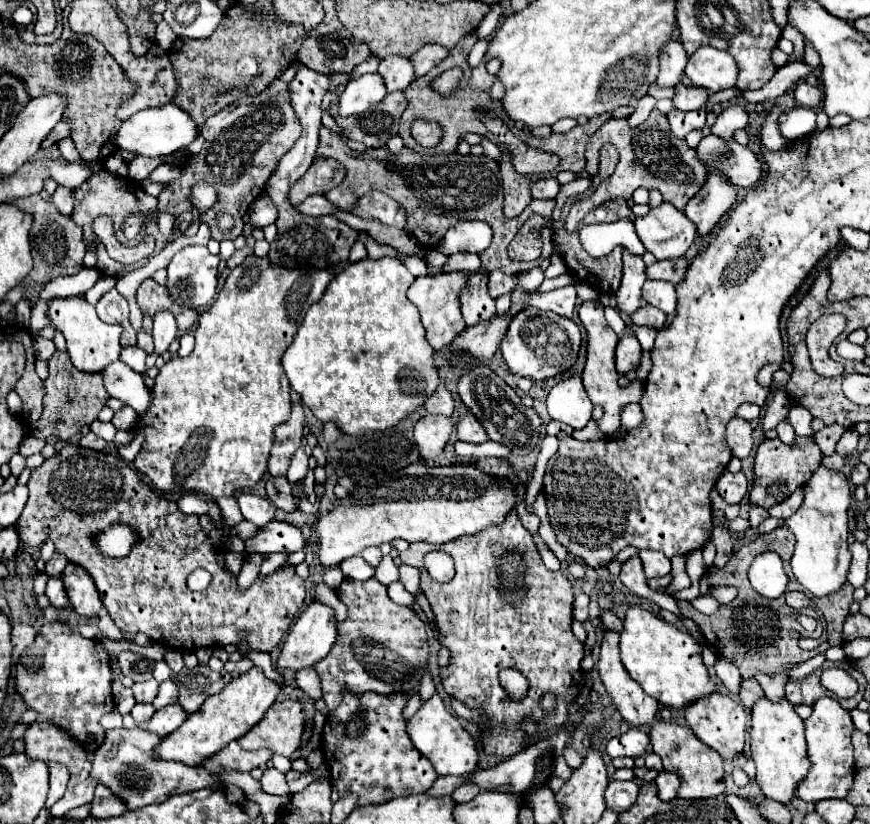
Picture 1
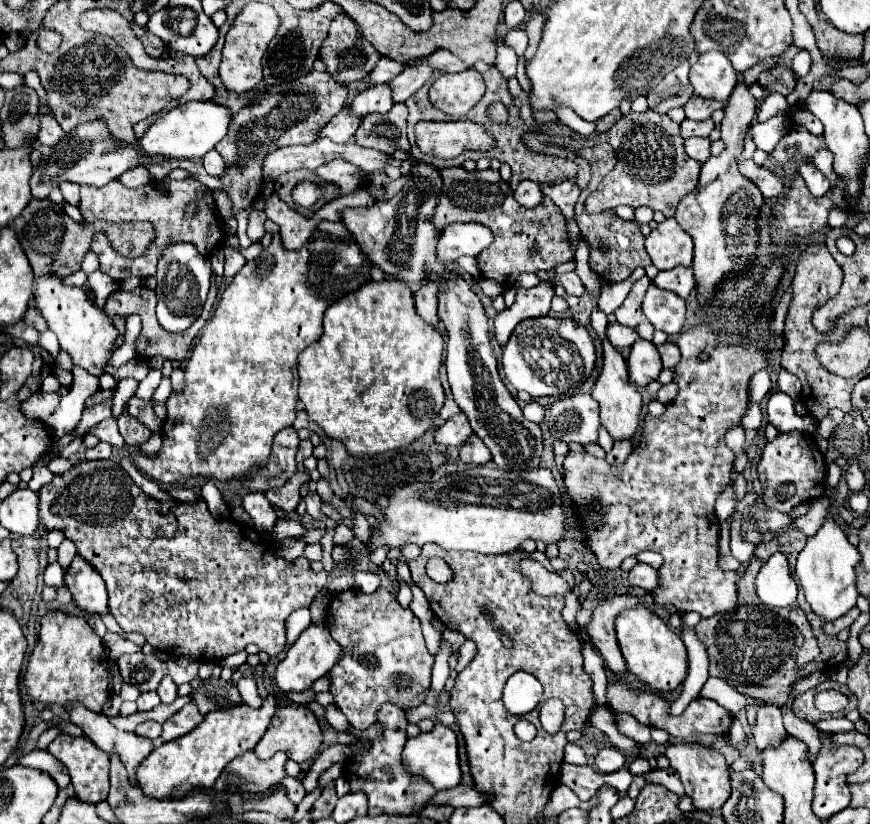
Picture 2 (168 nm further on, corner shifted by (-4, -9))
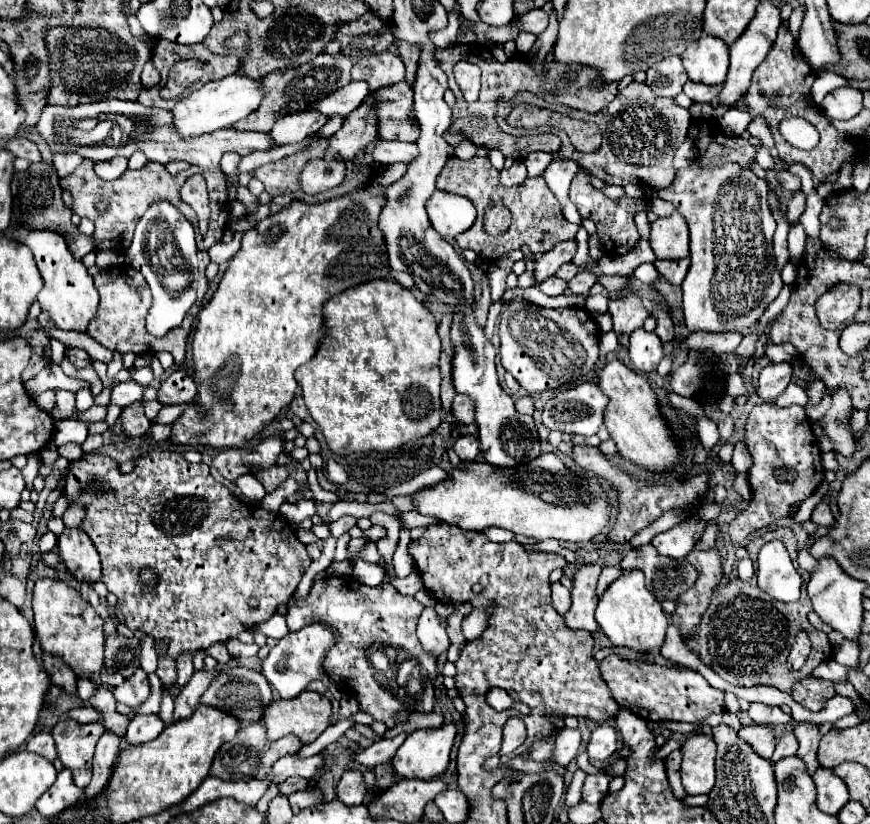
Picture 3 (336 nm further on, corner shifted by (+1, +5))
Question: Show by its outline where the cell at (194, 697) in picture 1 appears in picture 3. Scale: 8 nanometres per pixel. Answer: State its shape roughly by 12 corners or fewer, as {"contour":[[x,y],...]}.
{"contour":[[258,670],[222,672],[200,700],[242,726],[274,700]]}

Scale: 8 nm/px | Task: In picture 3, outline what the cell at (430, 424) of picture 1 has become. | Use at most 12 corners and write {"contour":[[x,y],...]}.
{"contour":[[456,394],[452,414],[460,424],[474,422],[474,400]]}

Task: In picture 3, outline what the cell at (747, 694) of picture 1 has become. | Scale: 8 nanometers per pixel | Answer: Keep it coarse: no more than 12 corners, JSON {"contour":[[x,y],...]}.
{"contour":[[792,732],[778,740],[770,762],[794,756],[798,740]]}

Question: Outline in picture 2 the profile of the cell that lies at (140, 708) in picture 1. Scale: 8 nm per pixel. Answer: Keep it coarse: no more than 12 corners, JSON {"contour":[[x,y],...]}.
{"contour":[[147,720],[135,734],[155,742],[161,736],[161,724]]}

